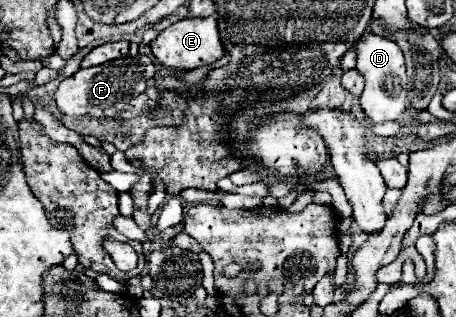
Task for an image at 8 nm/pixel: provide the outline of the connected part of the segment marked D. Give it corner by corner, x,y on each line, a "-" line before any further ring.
366,31
356,41
356,69
364,77
364,91
360,95
360,107
364,115
374,123
396,121
402,117
408,99
406,99
406,67
404,55
394,39
376,35
374,31

